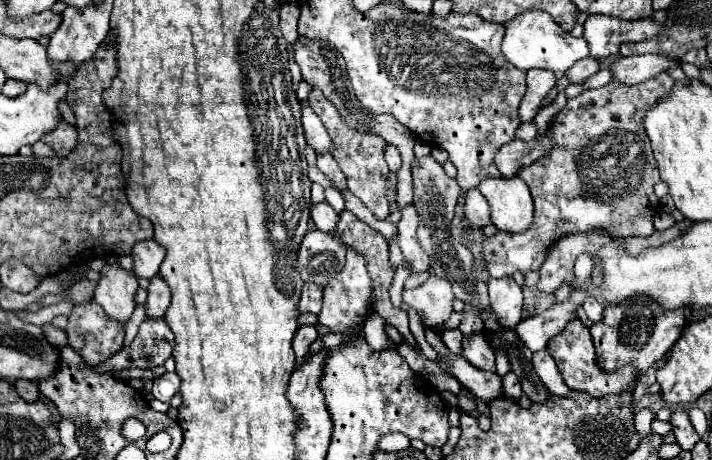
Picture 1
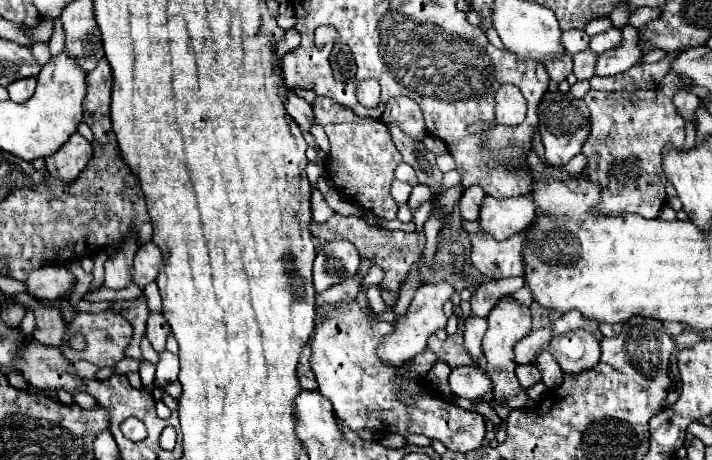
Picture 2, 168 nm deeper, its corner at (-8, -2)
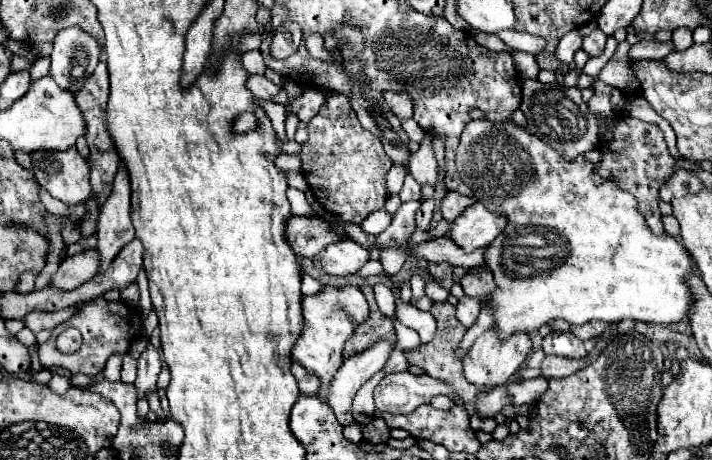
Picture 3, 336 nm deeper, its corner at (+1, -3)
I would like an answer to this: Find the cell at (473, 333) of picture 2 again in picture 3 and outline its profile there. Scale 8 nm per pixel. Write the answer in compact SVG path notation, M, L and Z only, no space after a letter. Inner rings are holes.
M464 296L456 306L456 318L458 318L458 322L462 322L464 328L470 328L476 322L480 310L482 310L482 304L474 302L474 298Z

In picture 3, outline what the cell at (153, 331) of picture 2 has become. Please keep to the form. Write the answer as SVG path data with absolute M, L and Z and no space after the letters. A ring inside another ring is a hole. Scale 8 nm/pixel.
M148 344L146 350L138 358L138 378L134 386L138 386L138 398L144 398L148 392L156 392L156 380L162 368L162 360L154 344Z

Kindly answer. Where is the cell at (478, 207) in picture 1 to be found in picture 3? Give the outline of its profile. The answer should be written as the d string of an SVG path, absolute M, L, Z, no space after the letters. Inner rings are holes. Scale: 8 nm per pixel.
M450 190L450 192L446 192L446 196L444 196L444 200L442 200L442 206L440 206L442 216L444 216L448 222L454 222L472 202L474 202L474 198Z

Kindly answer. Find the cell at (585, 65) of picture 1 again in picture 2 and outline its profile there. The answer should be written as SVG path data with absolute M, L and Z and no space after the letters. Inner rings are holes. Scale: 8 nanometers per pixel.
M625 25L623 27L623 45L599 55L595 75L613 77L617 73L623 73L623 71L631 69L641 59L643 59L643 49L639 45L639 31Z

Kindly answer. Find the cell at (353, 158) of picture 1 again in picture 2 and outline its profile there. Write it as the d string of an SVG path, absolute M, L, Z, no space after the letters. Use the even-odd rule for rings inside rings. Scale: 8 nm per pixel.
M317 97L313 103L313 113L319 125L323 125L331 143L325 159L325 173L331 187L335 187L343 199L359 205L361 209L371 211L381 219L395 219L397 203L393 201L389 187L395 179L395 167L401 163L401 153L395 149L387 125L383 125L379 119L359 117L329 97Z

